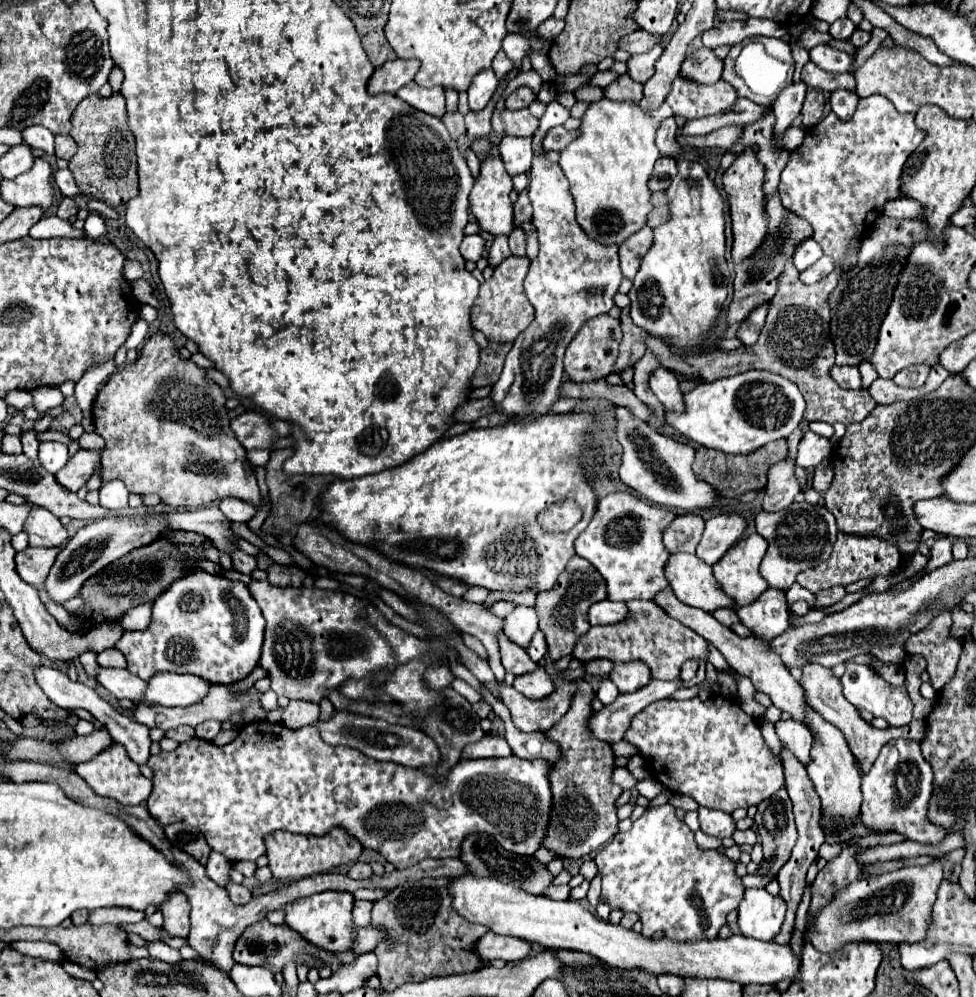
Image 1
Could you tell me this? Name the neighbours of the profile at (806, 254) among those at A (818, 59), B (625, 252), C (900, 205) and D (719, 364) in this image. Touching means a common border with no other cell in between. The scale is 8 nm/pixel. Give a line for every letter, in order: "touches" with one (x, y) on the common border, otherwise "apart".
A: apart
B: apart
C: apart
D: touches (795, 267)

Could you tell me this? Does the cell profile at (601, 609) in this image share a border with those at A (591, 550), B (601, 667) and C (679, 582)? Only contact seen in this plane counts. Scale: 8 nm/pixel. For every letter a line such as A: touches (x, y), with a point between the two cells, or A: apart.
A: touches (615, 601)
B: apart
C: apart

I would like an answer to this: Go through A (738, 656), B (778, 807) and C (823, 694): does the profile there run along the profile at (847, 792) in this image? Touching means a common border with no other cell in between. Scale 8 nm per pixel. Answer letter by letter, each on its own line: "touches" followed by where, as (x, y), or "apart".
A: touches (803, 713)
B: apart
C: touches (841, 732)

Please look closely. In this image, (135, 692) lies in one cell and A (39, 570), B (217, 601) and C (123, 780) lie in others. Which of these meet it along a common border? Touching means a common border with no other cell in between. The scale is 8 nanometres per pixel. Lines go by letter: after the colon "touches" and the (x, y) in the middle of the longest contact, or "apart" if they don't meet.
A: apart
B: touches (136, 675)
C: apart

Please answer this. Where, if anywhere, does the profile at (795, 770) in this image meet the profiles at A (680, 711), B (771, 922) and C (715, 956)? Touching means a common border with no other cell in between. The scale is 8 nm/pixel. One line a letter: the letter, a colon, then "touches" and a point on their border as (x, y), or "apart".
A: touches (783, 770)
B: touches (784, 916)
C: touches (780, 944)

